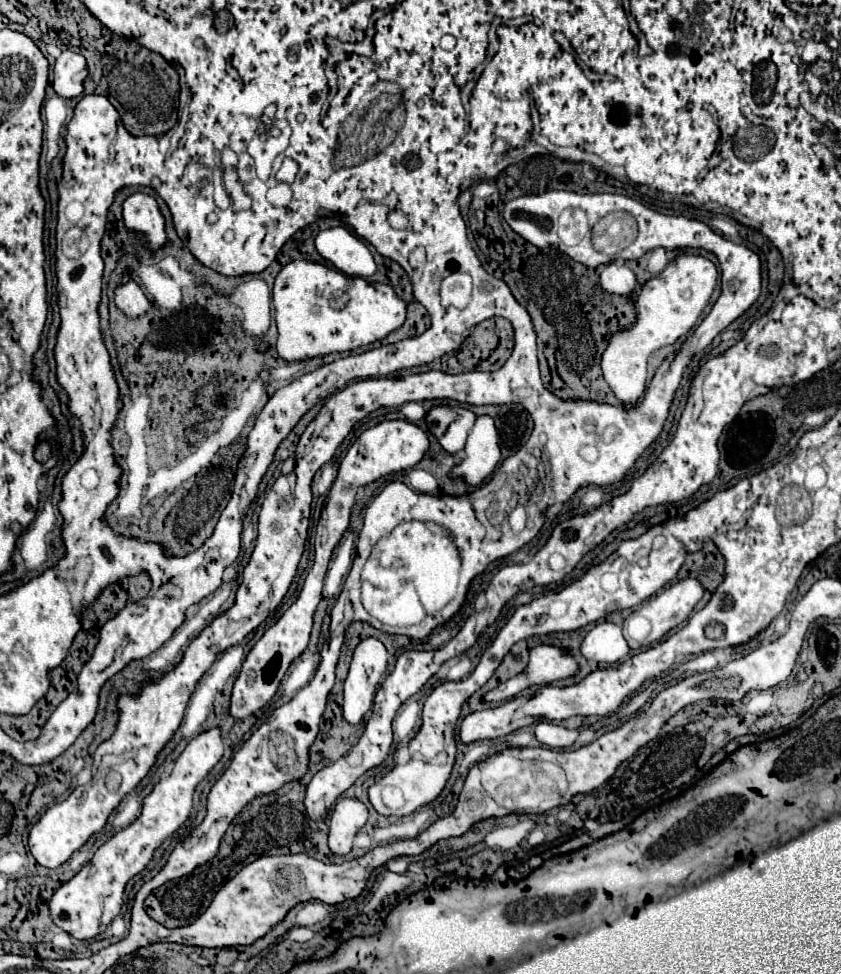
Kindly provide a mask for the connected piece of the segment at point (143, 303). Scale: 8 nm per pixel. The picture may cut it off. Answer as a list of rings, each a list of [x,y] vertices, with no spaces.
[[[127,269],[127,279],[123,279],[115,289],[115,305],[121,309],[127,317],[141,317],[149,307],[149,299],[145,297],[141,285],[129,277],[131,271]]]

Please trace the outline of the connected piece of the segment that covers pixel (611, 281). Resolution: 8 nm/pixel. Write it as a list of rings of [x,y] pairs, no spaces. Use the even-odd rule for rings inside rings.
[[[609,263],[601,273],[599,286],[608,293],[631,293],[635,287],[635,275],[621,263]]]

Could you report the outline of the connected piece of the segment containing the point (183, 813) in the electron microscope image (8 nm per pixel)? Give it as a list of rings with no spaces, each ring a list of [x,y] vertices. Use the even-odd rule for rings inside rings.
[[[205,731],[189,741],[185,751],[175,761],[173,773],[165,781],[157,783],[153,793],[145,797],[141,815],[129,827],[113,835],[105,845],[101,845],[89,865],[85,865],[71,881],[63,883],[55,891],[49,901],[49,909],[57,927],[75,939],[93,939],[109,927],[109,923],[121,911],[125,885],[151,863],[155,849],[189,819],[193,809],[193,791],[201,779],[219,763],[223,749],[225,747],[219,731]]]

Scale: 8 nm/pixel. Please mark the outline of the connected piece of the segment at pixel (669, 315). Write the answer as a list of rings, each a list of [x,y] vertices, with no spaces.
[[[693,253],[679,255],[671,265],[663,269],[659,277],[647,281],[641,287],[637,295],[639,317],[635,329],[627,329],[627,333],[611,337],[611,345],[605,349],[601,361],[603,377],[623,405],[635,405],[643,397],[647,383],[647,357],[661,347],[673,345],[693,329],[695,321],[711,299],[717,277],[719,273],[715,263],[699,253]]]

